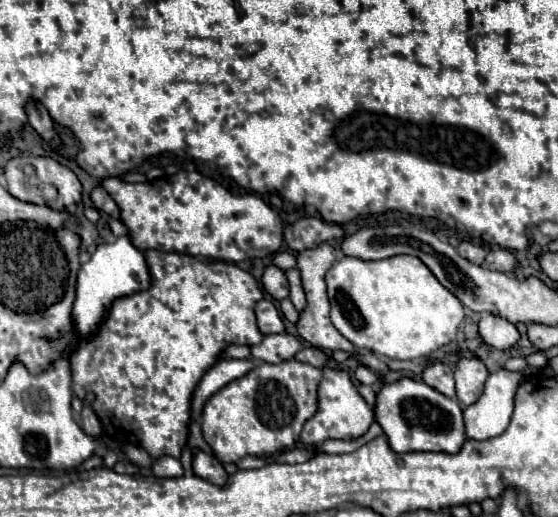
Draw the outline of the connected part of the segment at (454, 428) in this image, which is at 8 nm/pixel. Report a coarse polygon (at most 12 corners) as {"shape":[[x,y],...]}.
{"shape":[[413,377],[383,383],[375,421],[397,453],[457,453],[461,407]]}

